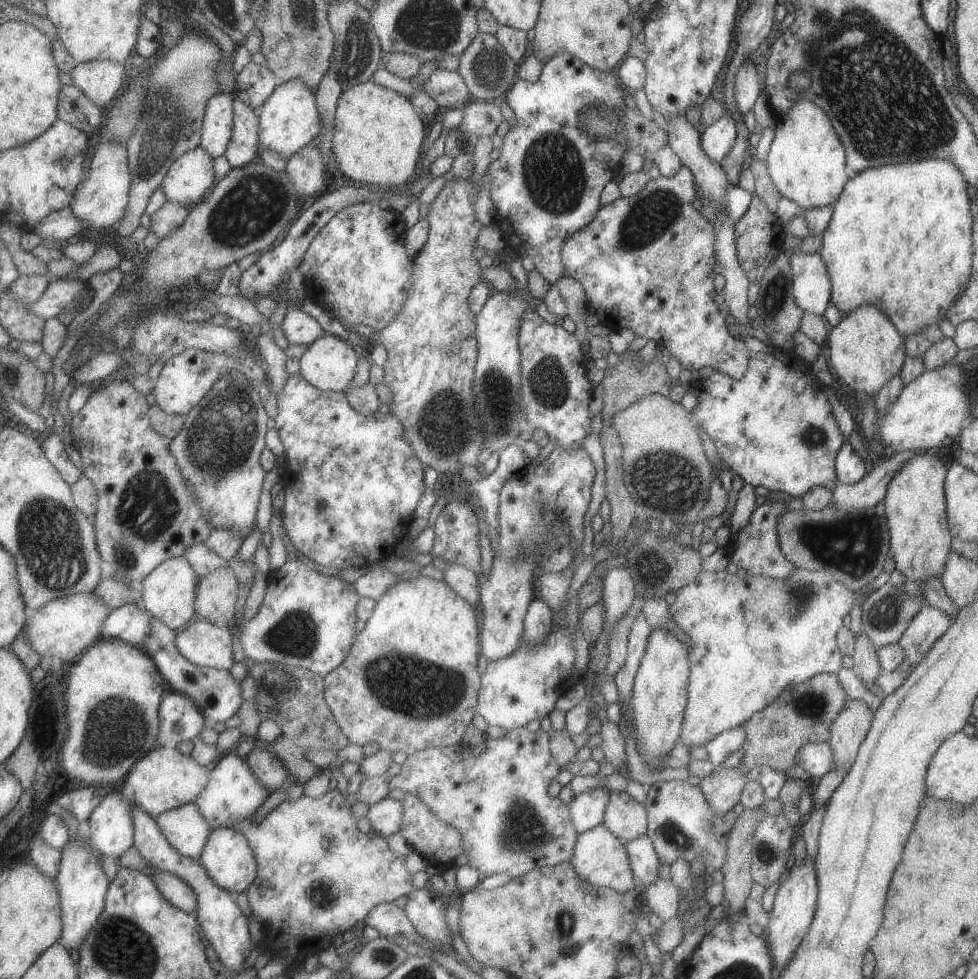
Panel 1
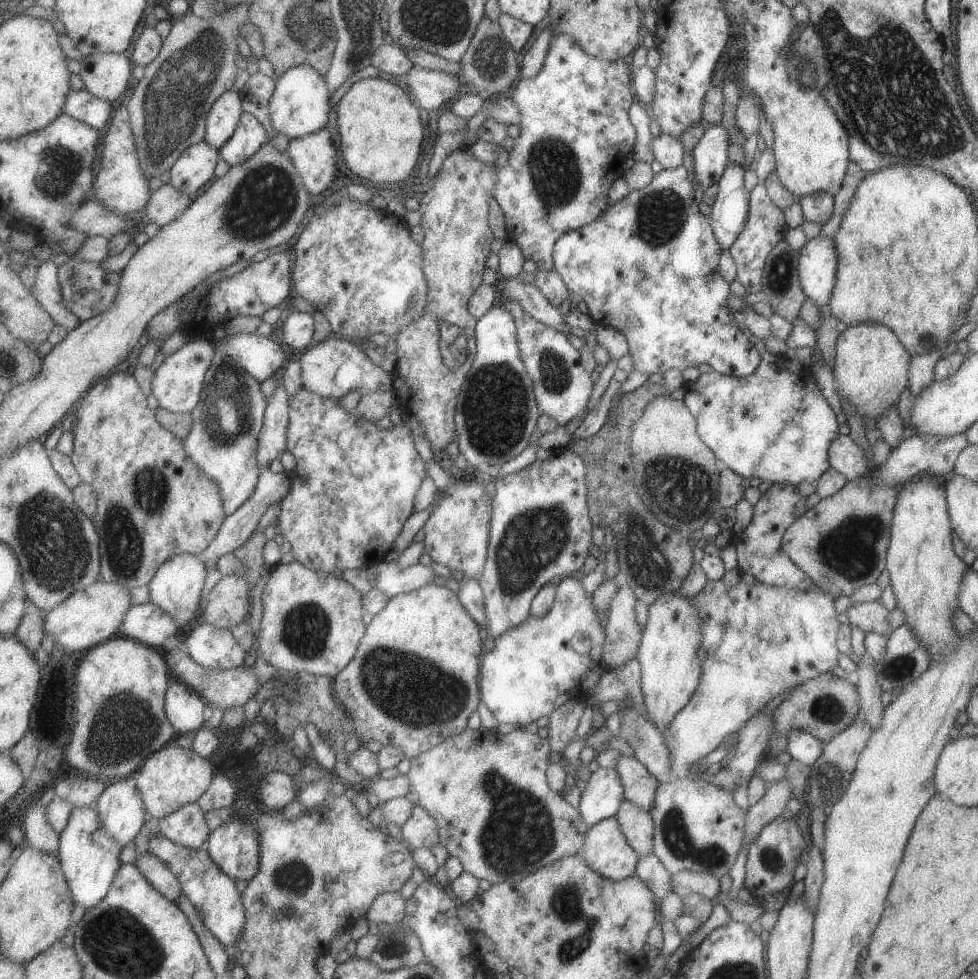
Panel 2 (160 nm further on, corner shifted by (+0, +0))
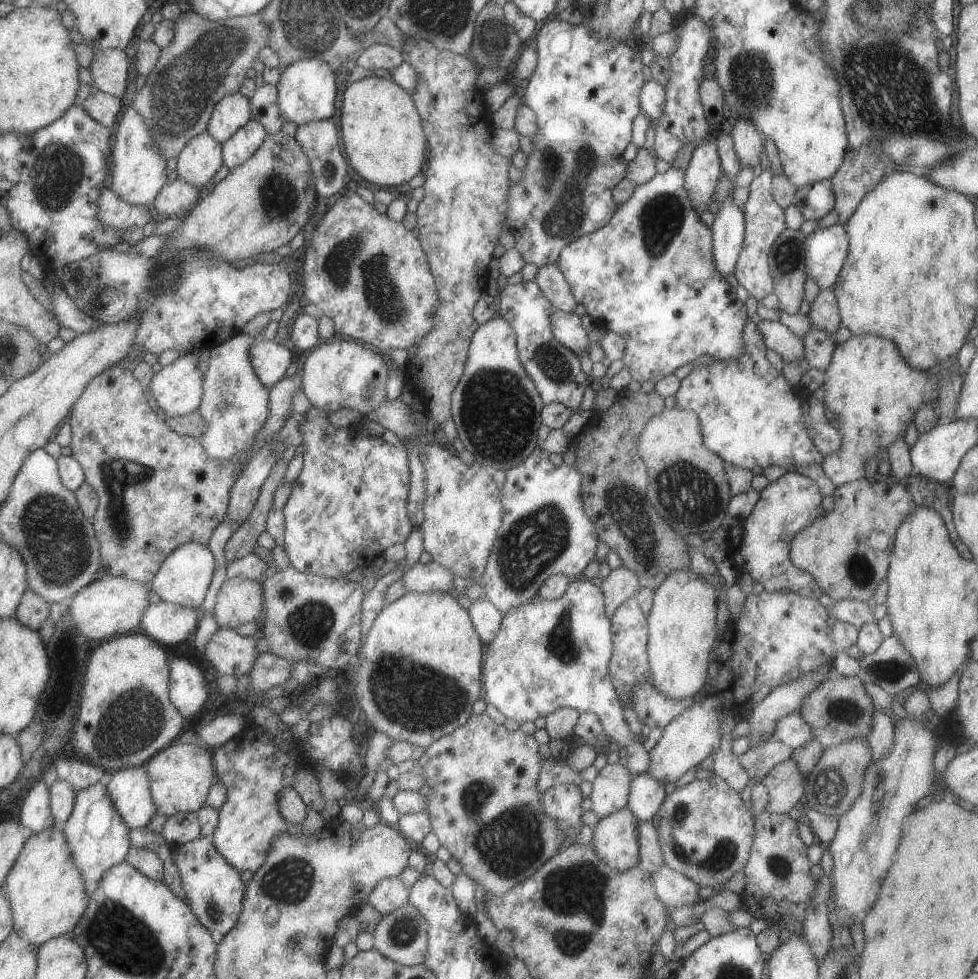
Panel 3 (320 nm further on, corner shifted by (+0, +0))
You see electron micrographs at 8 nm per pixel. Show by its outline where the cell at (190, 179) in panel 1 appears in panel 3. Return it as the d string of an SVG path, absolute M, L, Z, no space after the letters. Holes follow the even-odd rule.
M208 130L190 140L177 161L177 174L199 188L225 165L223 145Z

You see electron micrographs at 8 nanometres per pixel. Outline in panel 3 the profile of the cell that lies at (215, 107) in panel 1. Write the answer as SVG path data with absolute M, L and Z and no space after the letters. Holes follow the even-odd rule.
M240 93L225 95L215 108L208 131L223 144L253 118L250 98Z

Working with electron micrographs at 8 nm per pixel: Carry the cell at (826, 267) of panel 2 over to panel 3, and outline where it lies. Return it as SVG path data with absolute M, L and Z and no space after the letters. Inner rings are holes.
M837 222L817 228L805 237L805 270L820 290L832 286L846 259L848 238L845 225Z

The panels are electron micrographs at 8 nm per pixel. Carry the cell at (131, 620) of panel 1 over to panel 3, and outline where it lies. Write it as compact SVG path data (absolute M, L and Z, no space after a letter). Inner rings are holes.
M161 600L149 605L138 632L148 634L165 646L177 646L197 630L199 611Z

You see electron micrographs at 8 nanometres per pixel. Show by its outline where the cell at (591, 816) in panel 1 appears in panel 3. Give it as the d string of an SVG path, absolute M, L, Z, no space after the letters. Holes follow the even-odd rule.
M618 763L603 766L591 782L592 791L588 796L591 810L601 818L625 807L631 779L632 774L626 766Z

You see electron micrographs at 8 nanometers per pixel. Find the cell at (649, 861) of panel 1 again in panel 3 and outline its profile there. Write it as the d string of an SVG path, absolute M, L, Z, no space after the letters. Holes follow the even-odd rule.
M665 864L651 873L650 877L657 898L668 910L683 905L695 906L701 900L697 894L699 887Z

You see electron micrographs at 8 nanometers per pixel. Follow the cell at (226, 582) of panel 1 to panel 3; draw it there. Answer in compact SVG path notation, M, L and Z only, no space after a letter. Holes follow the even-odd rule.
M244 576L227 578L218 596L214 618L219 628L233 628L251 621L262 623L264 604L262 581Z

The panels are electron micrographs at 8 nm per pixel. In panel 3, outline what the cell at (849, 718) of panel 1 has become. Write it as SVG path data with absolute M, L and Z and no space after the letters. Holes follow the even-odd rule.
M853 739L824 748L817 764L804 776L802 806L829 816L845 814L861 794L865 769L872 762L868 741Z

